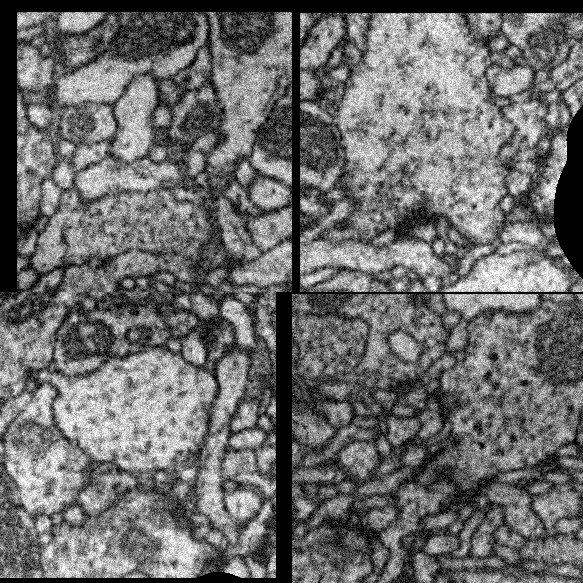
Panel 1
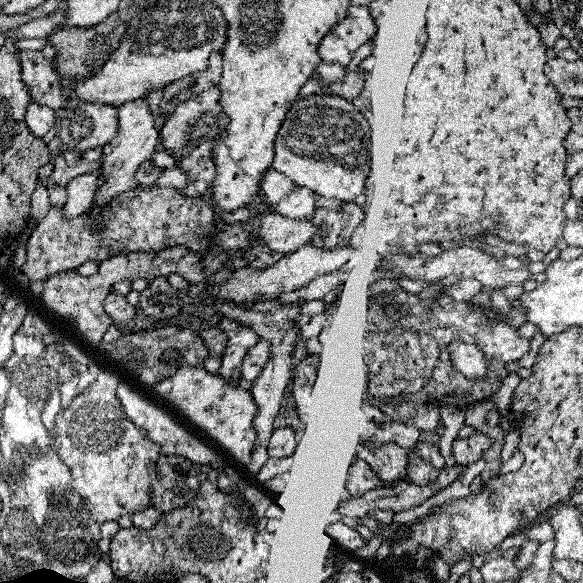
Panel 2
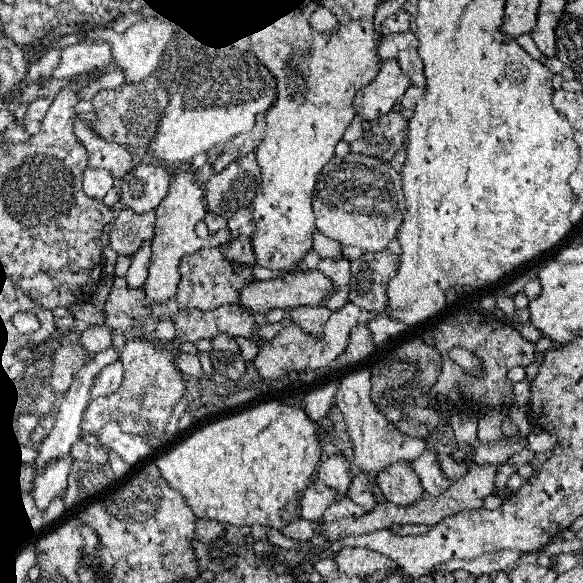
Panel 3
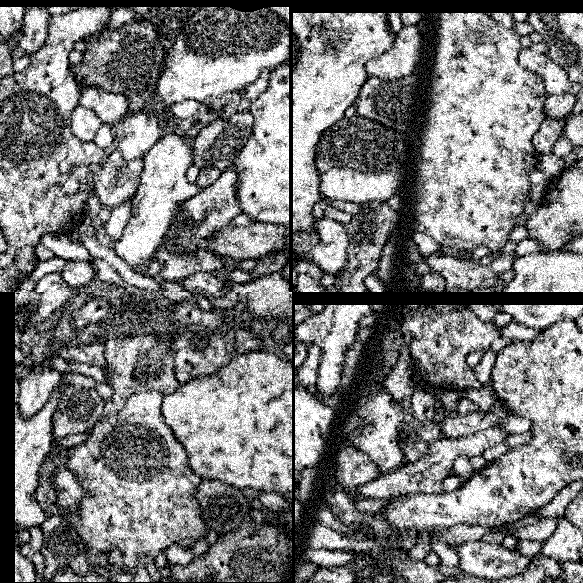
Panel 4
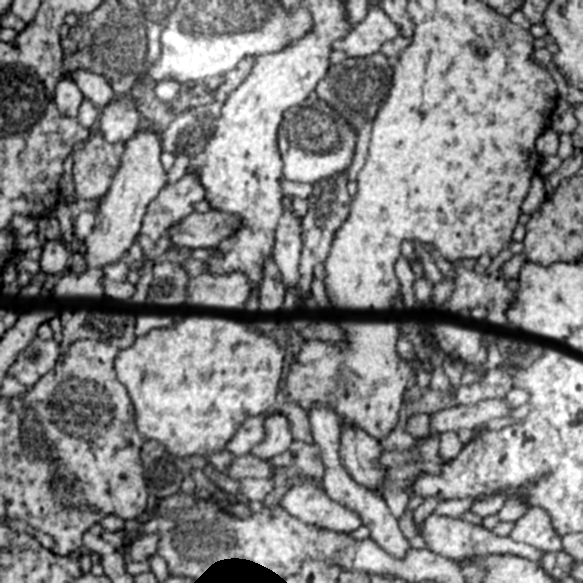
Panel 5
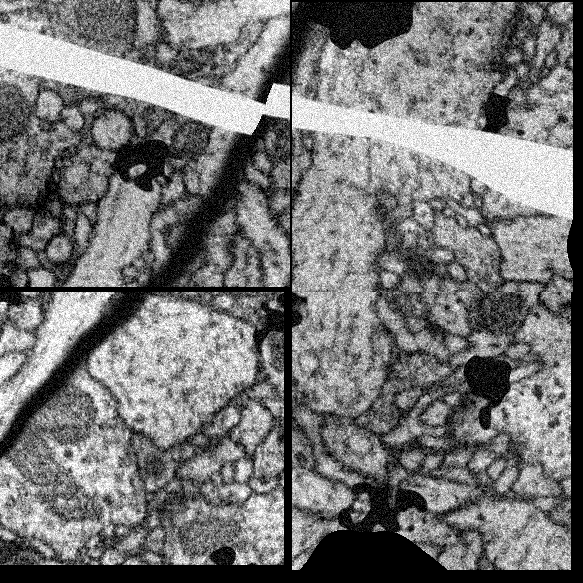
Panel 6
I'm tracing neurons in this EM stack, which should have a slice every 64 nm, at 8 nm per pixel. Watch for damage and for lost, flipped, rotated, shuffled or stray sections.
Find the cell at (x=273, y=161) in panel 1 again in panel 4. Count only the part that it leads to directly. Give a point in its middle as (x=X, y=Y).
(x=362, y=162)

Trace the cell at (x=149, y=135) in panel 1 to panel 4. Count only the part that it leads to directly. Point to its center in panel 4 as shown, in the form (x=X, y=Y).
(x=164, y=186)

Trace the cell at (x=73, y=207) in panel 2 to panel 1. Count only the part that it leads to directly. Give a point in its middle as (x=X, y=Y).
(x=110, y=177)

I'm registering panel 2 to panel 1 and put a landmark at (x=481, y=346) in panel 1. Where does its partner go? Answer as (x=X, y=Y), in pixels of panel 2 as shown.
(x=551, y=363)

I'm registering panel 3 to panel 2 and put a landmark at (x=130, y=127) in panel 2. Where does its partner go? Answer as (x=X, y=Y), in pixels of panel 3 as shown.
(x=182, y=185)

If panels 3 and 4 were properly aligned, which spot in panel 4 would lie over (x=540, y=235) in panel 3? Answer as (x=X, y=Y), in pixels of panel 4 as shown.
(x=495, y=190)

